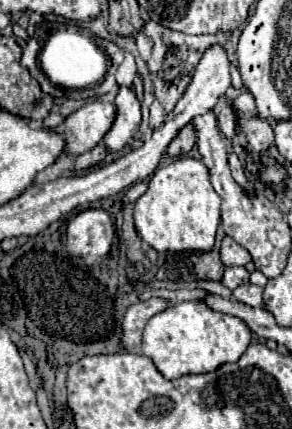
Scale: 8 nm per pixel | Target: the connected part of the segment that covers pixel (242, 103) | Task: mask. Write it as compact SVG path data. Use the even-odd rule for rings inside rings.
M242 92L236 100L232 100L230 104L232 110L238 110L238 112L244 112L244 114L256 114L256 106L254 106L254 98L250 92Z

